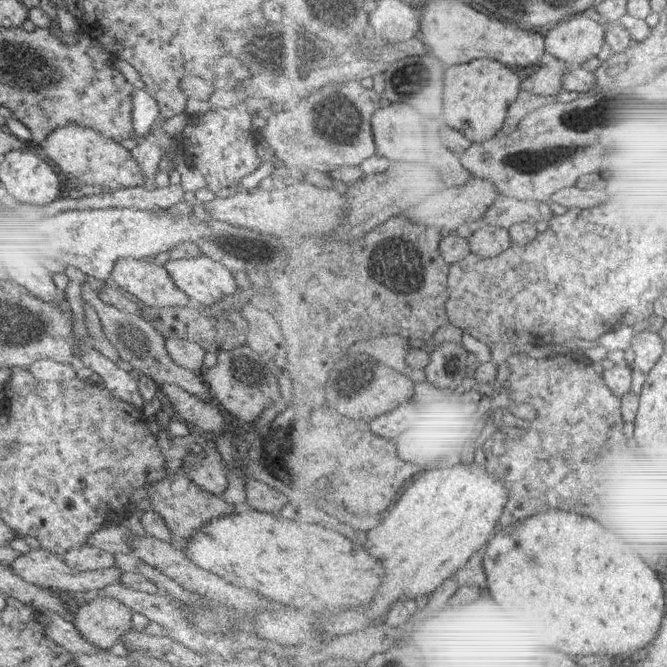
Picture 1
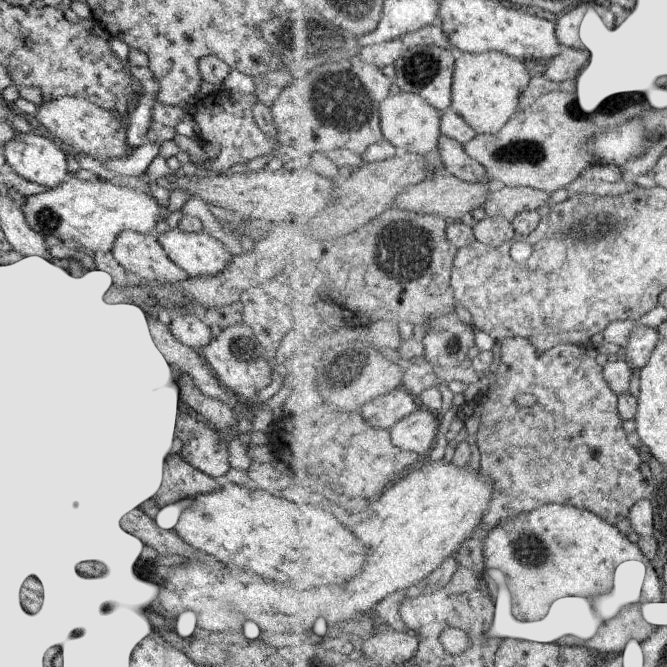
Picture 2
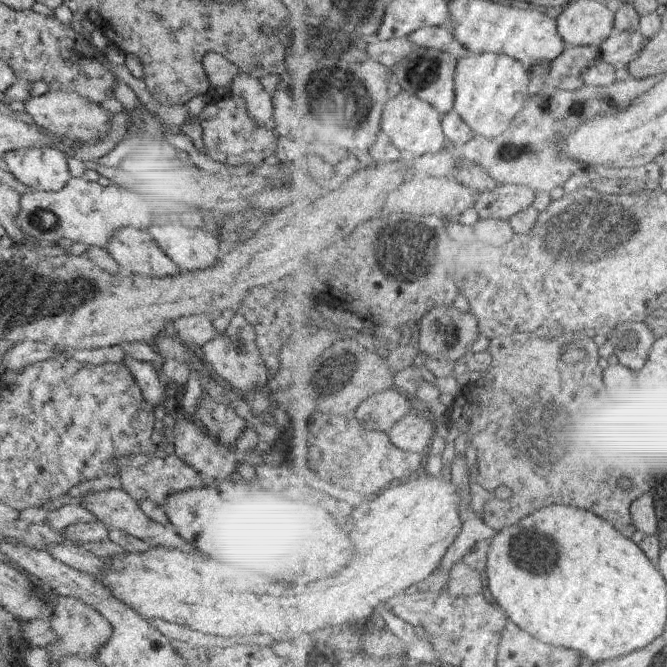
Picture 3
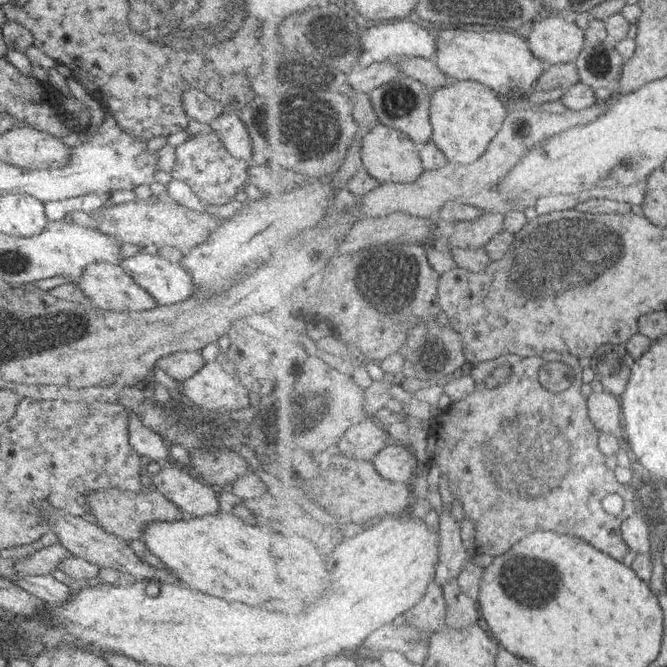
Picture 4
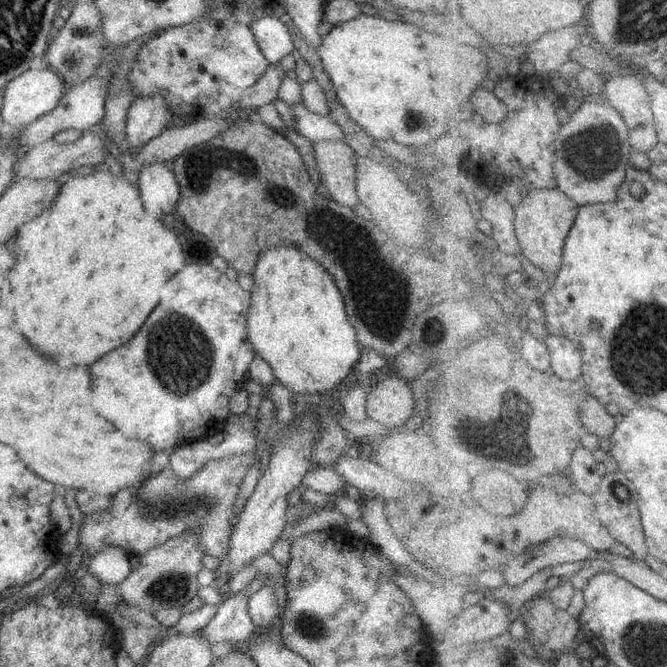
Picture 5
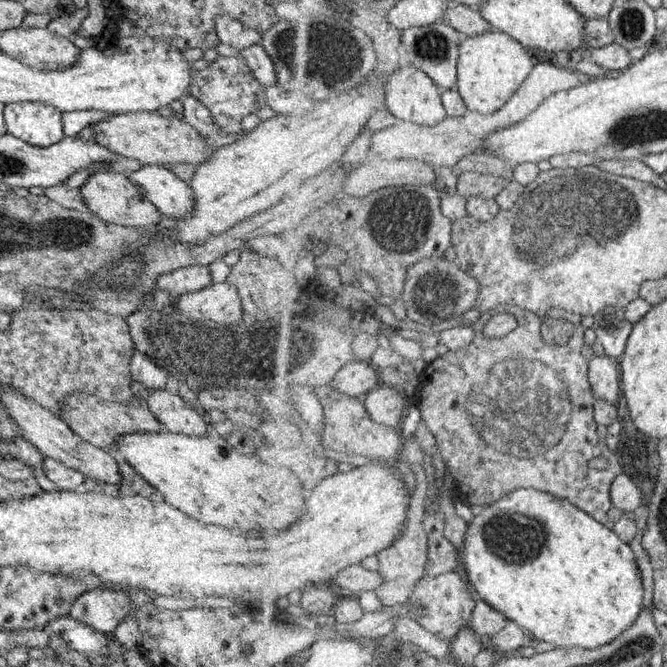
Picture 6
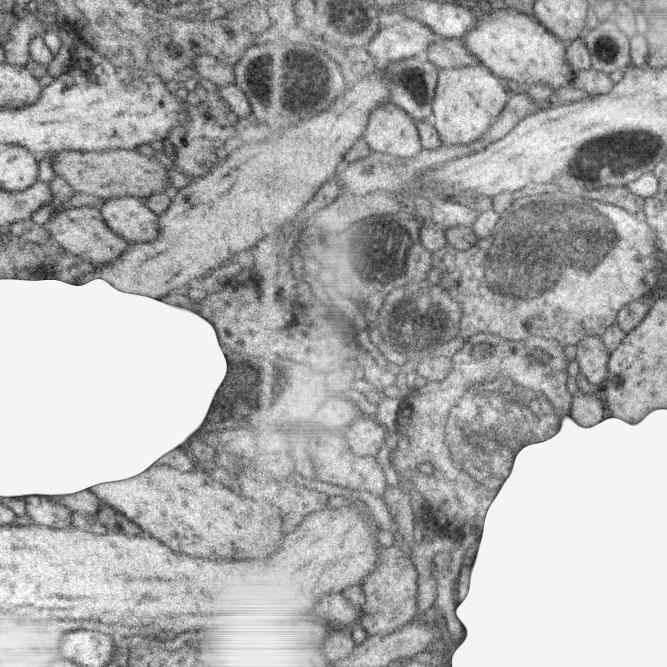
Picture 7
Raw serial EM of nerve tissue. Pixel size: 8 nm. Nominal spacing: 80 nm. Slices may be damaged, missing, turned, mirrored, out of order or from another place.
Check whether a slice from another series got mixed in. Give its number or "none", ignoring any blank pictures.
5

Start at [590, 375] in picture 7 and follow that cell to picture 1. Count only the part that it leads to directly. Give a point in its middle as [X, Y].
[648, 347]

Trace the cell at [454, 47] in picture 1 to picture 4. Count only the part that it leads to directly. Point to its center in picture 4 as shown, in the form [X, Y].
[502, 60]

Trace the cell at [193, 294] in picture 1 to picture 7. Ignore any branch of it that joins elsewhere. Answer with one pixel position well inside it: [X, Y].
[135, 223]

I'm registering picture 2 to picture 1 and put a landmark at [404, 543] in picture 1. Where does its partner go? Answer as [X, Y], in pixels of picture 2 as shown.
[400, 529]

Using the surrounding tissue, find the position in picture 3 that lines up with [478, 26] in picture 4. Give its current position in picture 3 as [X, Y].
[507, 0]

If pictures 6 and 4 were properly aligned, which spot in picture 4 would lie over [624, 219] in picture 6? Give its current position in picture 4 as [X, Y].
[611, 257]

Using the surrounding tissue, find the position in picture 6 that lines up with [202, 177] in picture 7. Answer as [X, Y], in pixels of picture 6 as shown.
[224, 141]

